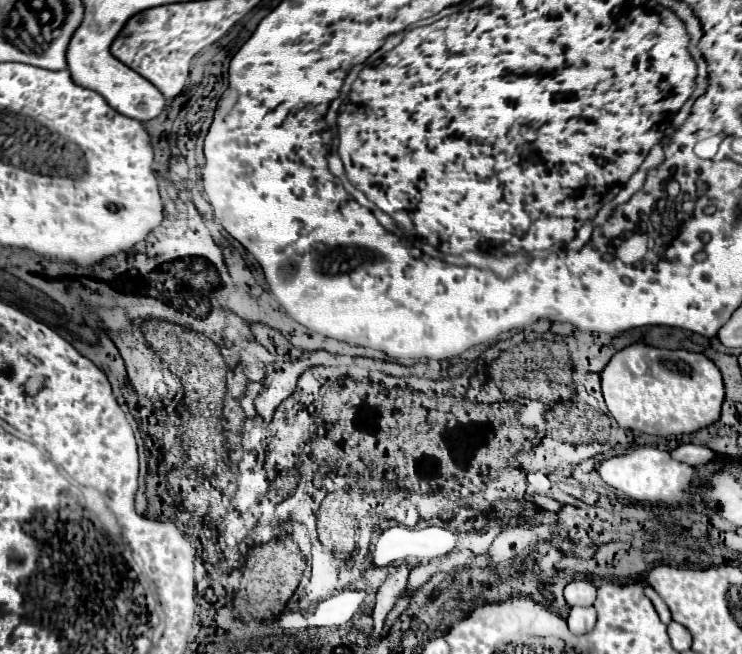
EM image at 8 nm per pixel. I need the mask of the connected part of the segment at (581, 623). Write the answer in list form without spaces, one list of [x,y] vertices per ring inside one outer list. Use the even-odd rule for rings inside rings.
[[[572,607],[570,615],[568,615],[568,629],[572,635],[584,635],[590,633],[596,621],[596,613],[594,607]]]

